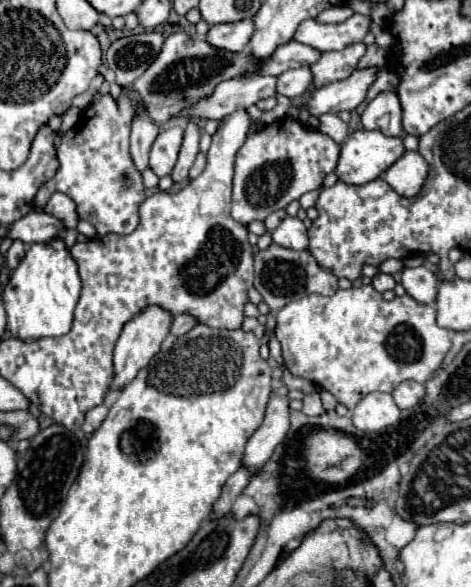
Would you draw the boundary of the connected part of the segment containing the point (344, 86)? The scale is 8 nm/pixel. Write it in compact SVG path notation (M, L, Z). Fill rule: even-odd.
M379 67L377 69L355 69L351 77L343 81L313 89L307 109L311 111L311 115L319 117L321 113L337 113L343 109L351 111L359 107L365 101L369 87L377 79L377 73L379 73Z

